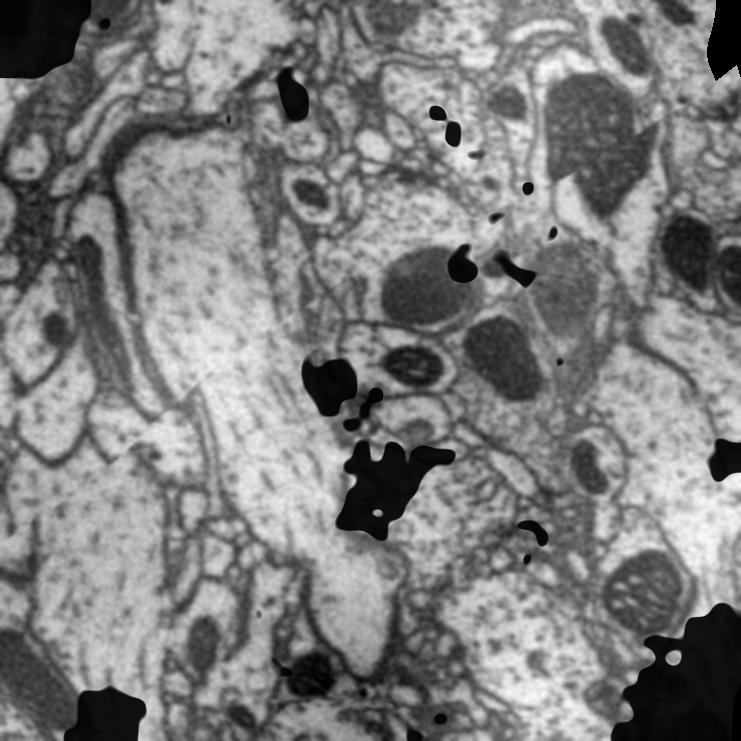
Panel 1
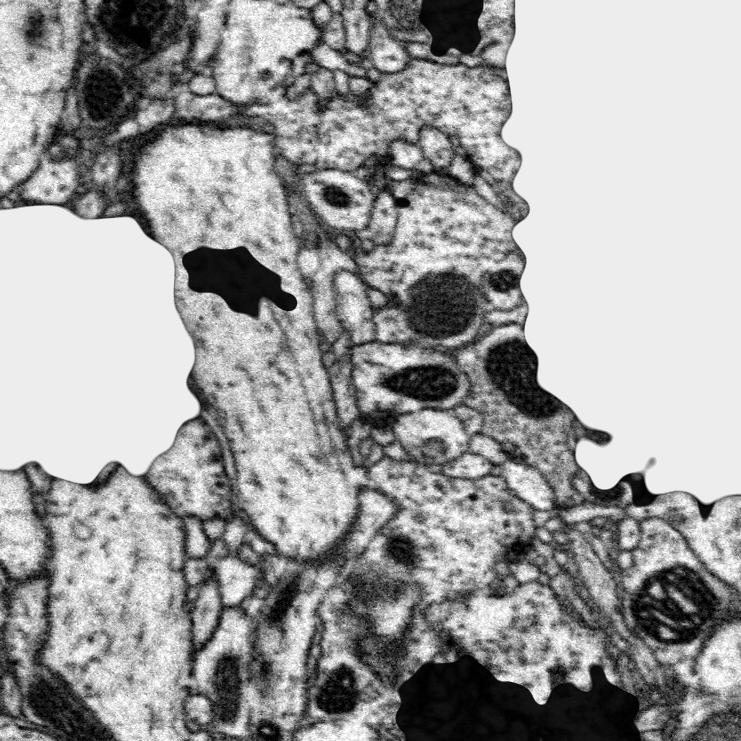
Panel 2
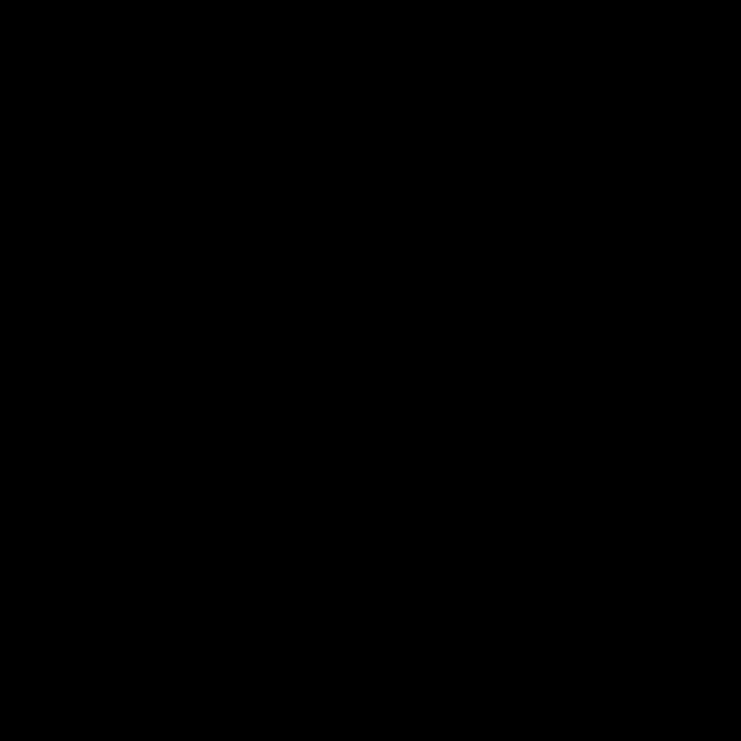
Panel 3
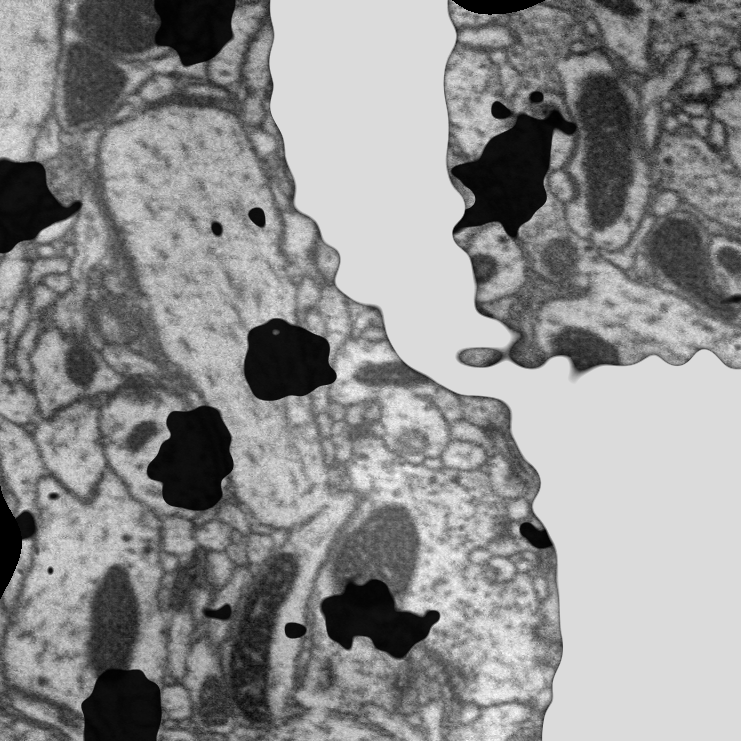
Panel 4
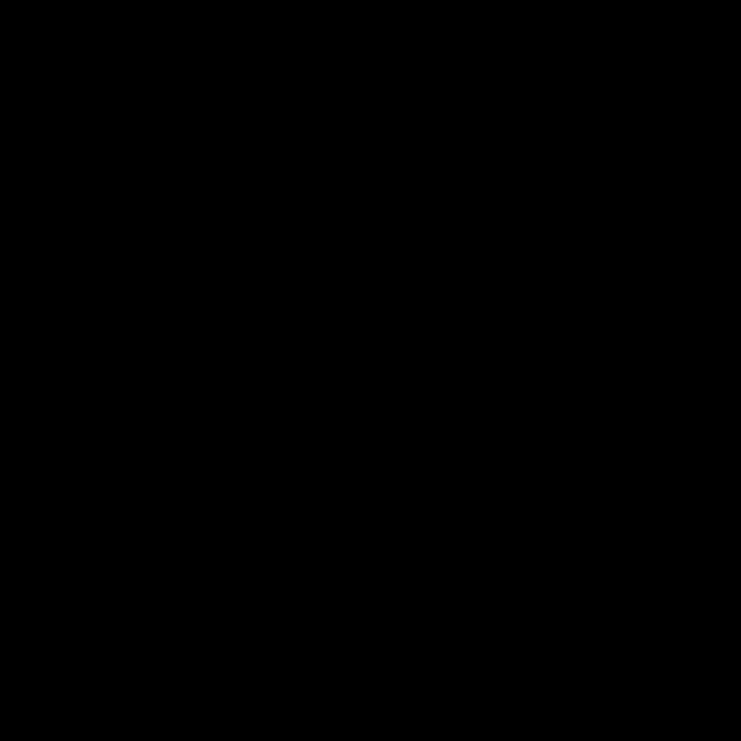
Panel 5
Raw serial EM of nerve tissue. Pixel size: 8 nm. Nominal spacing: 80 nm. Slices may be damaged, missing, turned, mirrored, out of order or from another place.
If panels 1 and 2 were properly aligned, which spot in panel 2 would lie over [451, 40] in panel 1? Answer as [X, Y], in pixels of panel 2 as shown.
[486, 46]

